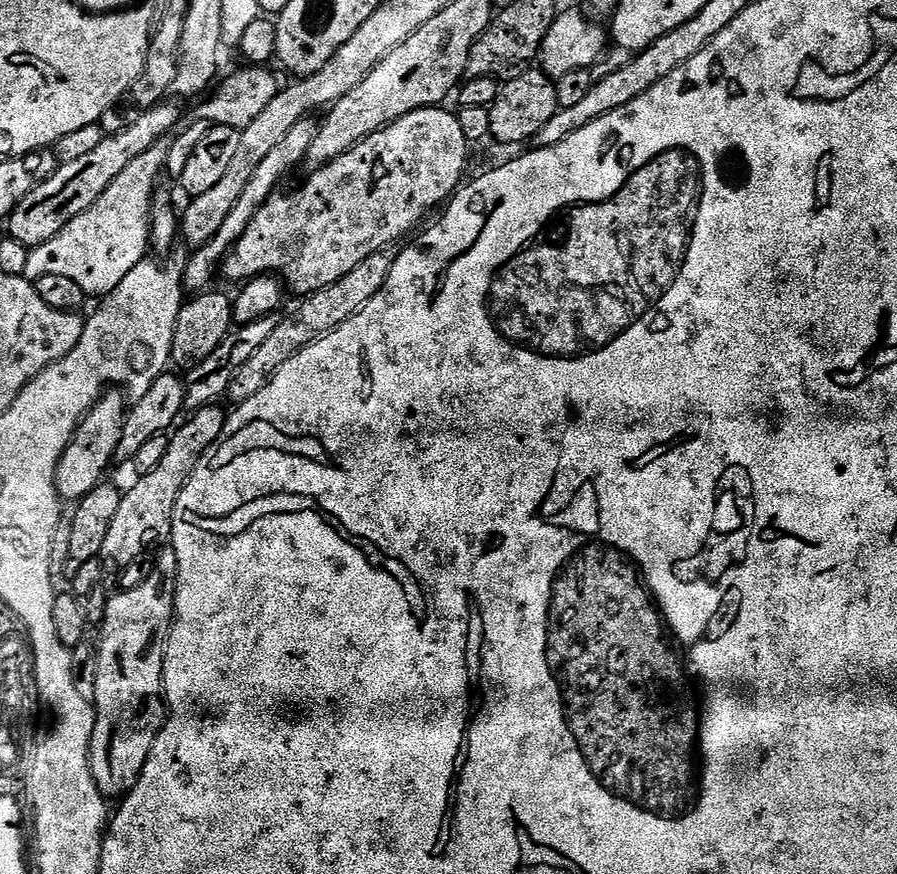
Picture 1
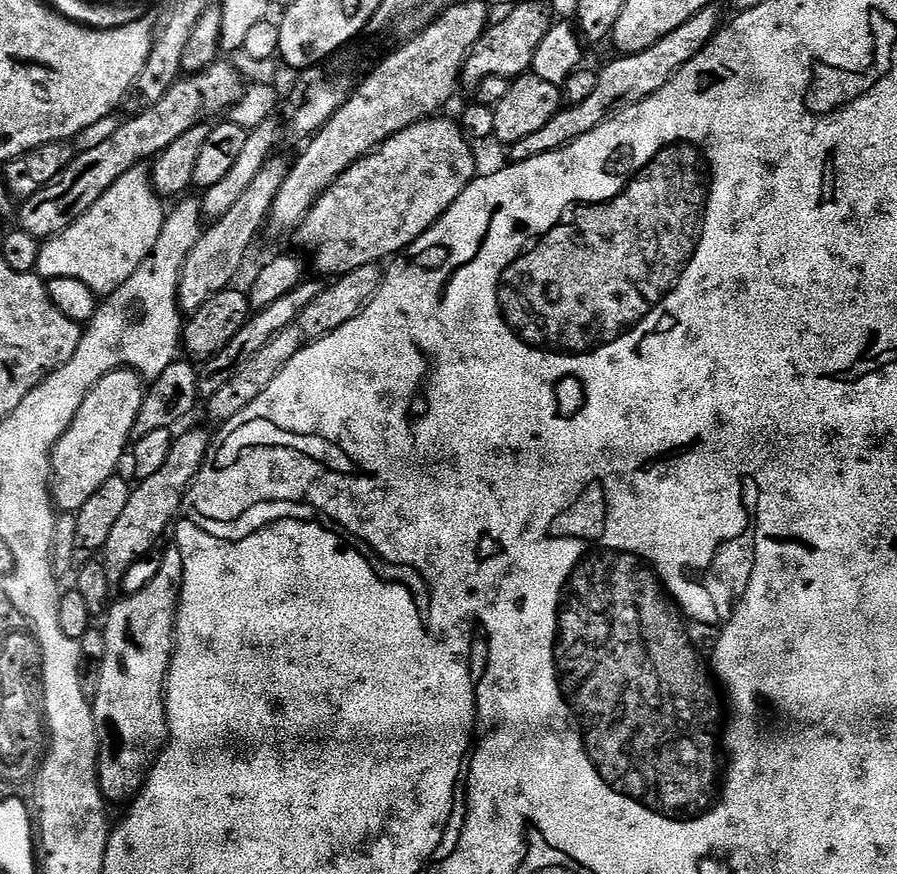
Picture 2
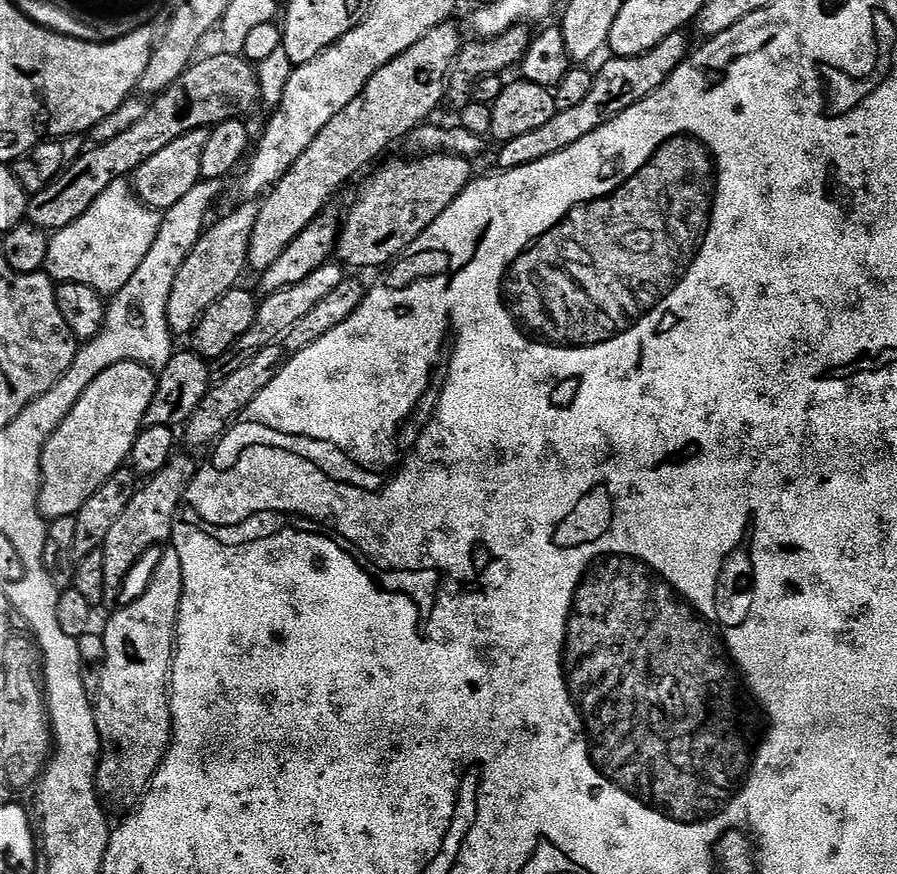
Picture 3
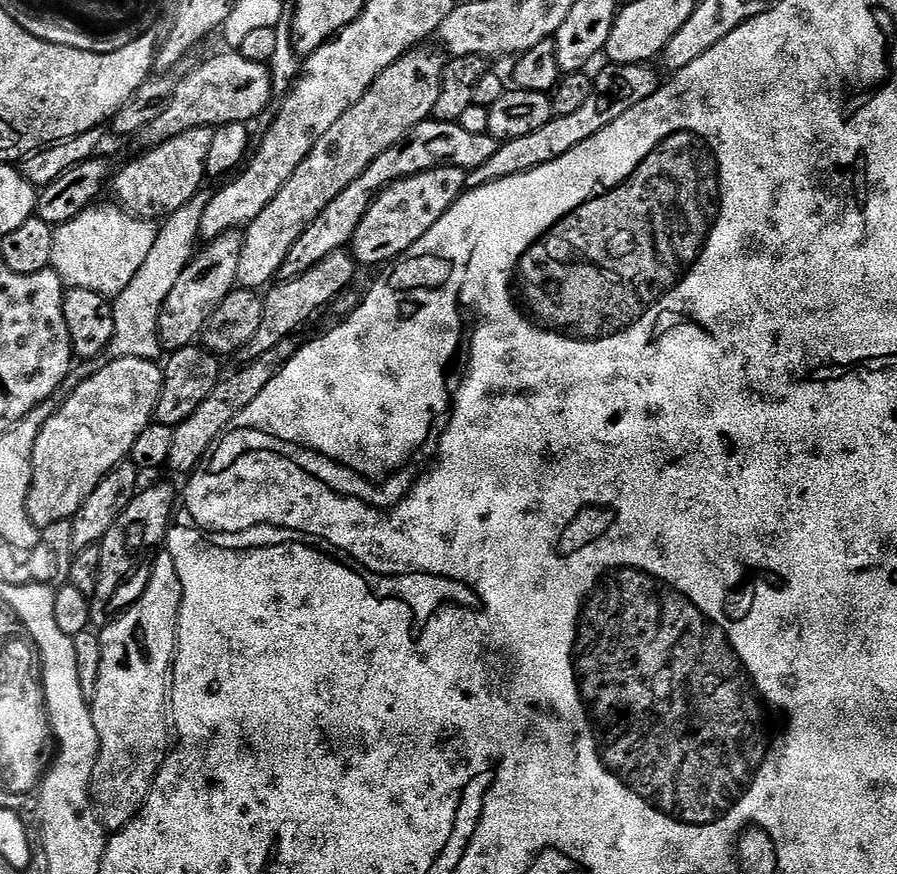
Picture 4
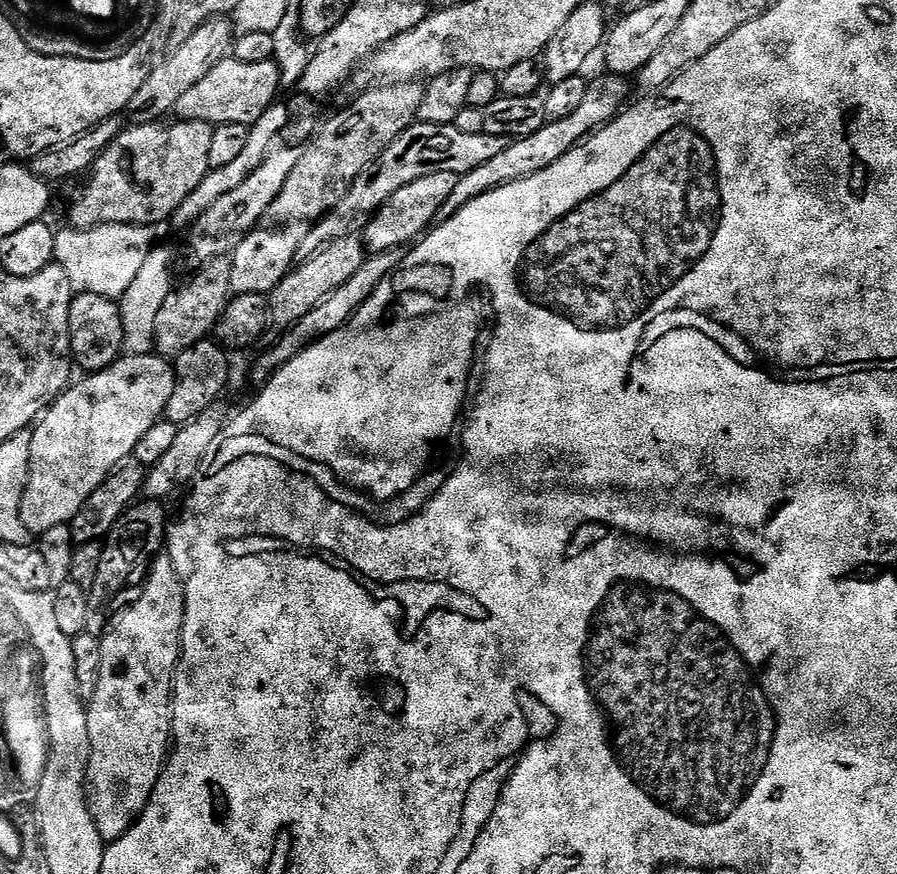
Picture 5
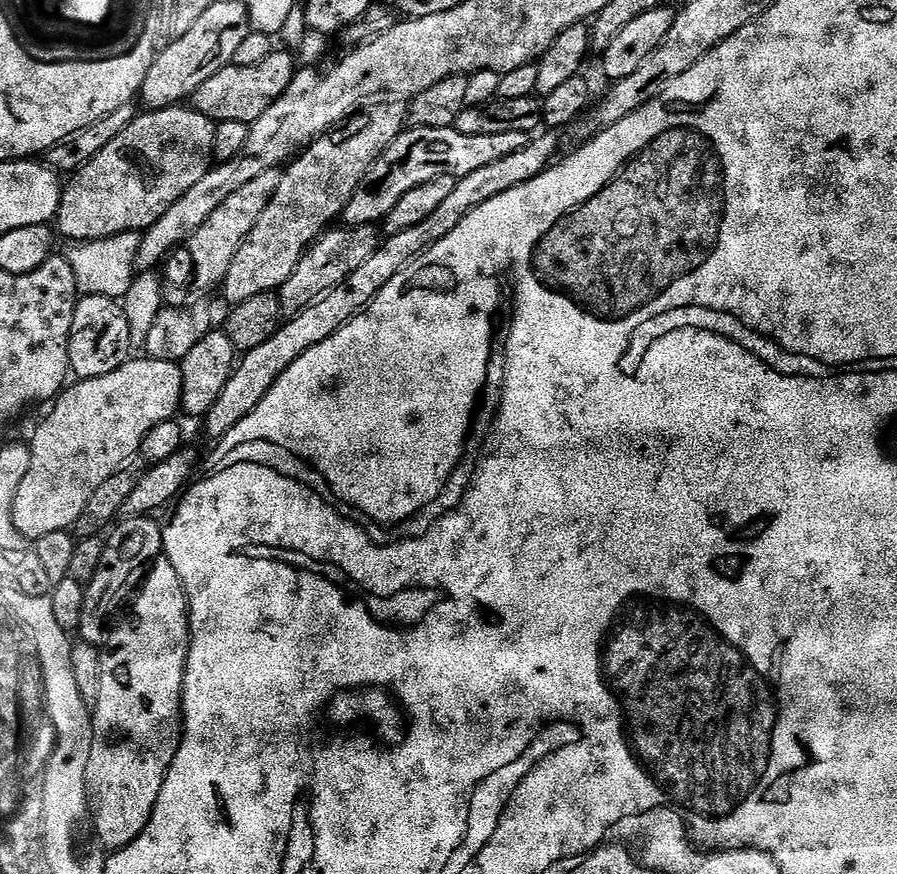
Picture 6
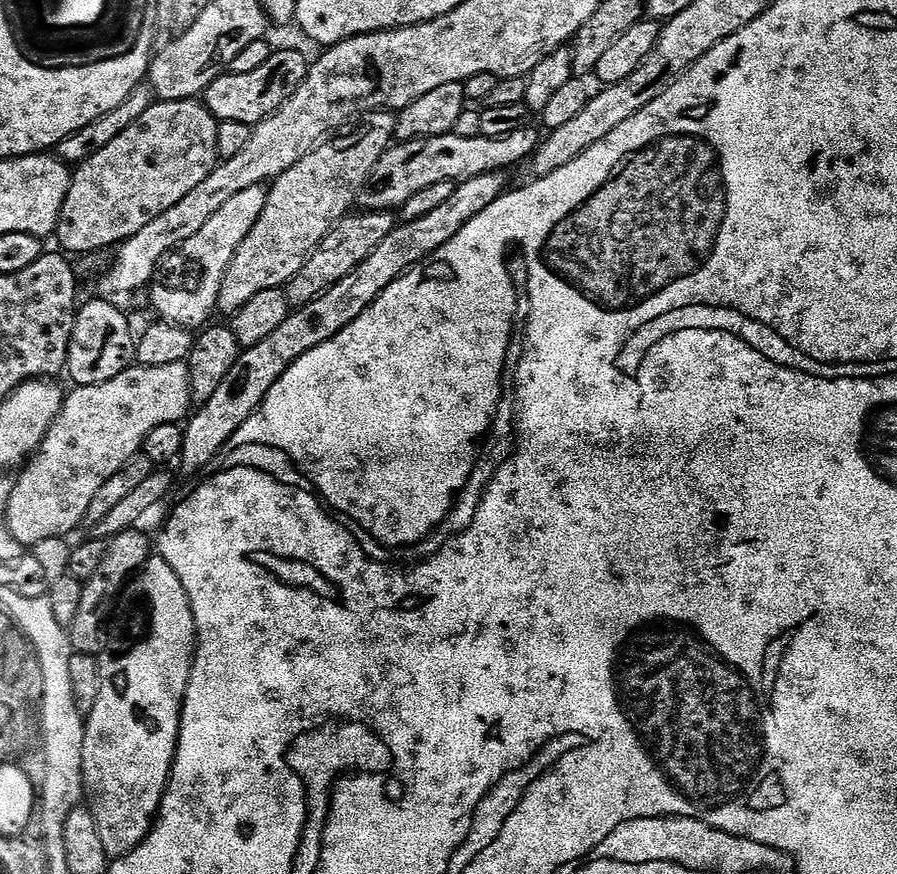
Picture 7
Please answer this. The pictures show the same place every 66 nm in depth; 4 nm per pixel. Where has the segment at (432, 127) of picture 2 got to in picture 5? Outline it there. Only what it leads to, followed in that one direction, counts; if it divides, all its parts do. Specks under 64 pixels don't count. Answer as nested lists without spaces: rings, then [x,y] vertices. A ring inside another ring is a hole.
[[[439,172],[418,178],[418,182],[410,182],[410,186],[402,186],[402,190],[383,204],[364,228],[362,239],[367,251],[372,254],[396,252],[403,244],[419,241],[437,223],[442,206],[446,206],[446,198],[454,194],[457,179],[453,172]]]

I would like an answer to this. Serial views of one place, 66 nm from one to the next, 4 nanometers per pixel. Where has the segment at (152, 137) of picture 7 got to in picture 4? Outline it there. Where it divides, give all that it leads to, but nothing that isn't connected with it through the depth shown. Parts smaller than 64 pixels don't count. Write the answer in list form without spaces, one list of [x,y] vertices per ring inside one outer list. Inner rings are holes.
[[[210,128],[186,130],[157,148],[141,151],[137,160],[132,160],[120,173],[115,173],[116,196],[118,204],[125,212],[145,220],[160,222],[164,217],[174,214],[186,202],[190,202],[205,187],[208,176],[206,154],[214,142],[214,131]]]

